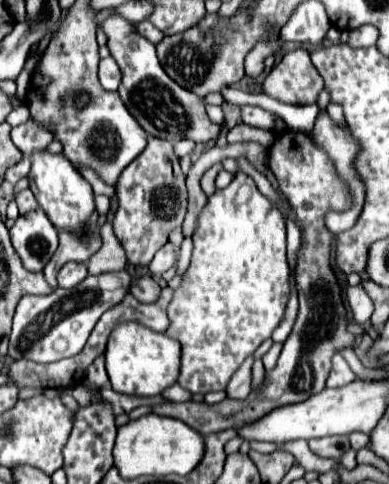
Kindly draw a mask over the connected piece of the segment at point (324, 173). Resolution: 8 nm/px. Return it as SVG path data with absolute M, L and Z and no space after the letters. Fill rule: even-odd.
M283 131L267 149L267 167L277 179L281 195L287 199L289 207L297 217L297 227L301 231L301 247L297 251L295 283L299 293L299 313L291 335L287 337L283 351L279 355L277 367L265 375L259 389L251 391L245 401L225 399L217 405L187 401L187 403L161 403L153 407L153 413L185 421L197 433L211 435L229 427L243 427L259 421L273 409L319 393L325 387L325 379L331 371L331 359L341 349L355 347L355 335L349 333L349 317L343 301L343 287L331 267L331 245L333 233L325 225L325 215L331 211L345 213L351 209L353 199L349 187L337 173L333 159L303 131Z

